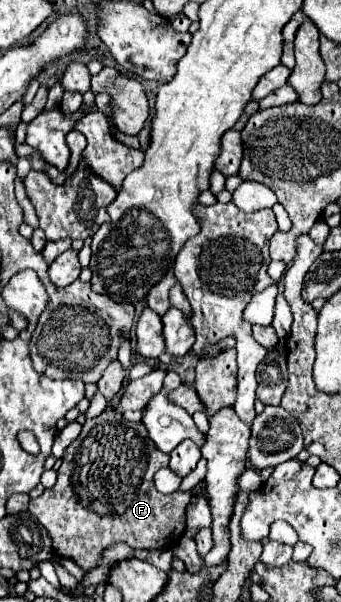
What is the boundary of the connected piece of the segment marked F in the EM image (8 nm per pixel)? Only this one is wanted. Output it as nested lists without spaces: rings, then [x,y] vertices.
[[[105,410],[93,420],[83,424],[81,434],[77,440],[65,450],[63,462],[59,466],[57,484],[45,490],[39,498],[31,500],[29,512],[47,528],[53,550],[63,558],[73,558],[77,566],[85,572],[93,570],[99,564],[101,552],[113,542],[127,542],[133,548],[157,550],[157,548],[173,548],[185,526],[185,508],[191,502],[191,492],[173,492],[161,494],[153,484],[153,474],[159,468],[169,464],[169,454],[161,452],[149,438],[143,424],[129,422],[123,418],[121,412]]]

